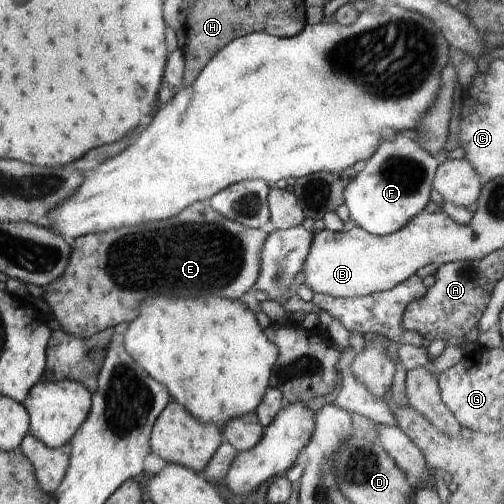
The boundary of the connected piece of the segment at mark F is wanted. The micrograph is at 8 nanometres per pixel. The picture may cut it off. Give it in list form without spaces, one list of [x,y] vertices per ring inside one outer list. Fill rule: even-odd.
[[[397,134],[387,136],[367,160],[362,172],[344,188],[349,219],[376,236],[388,236],[404,228],[430,201],[432,181],[440,162],[416,142]]]

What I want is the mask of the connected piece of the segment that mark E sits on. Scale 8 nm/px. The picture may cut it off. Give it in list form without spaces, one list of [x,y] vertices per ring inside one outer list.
[[[209,200],[191,204],[180,214],[162,219],[162,222],[136,226],[120,226],[108,234],[96,232],[78,236],[74,240],[65,272],[43,287],[44,294],[41,297],[50,306],[53,318],[60,322],[65,333],[78,338],[90,338],[116,324],[130,323],[138,316],[140,302],[146,298],[214,296],[239,300],[243,294],[254,289],[260,276],[260,252],[269,234],[266,230],[246,228],[222,216],[212,208]]]

